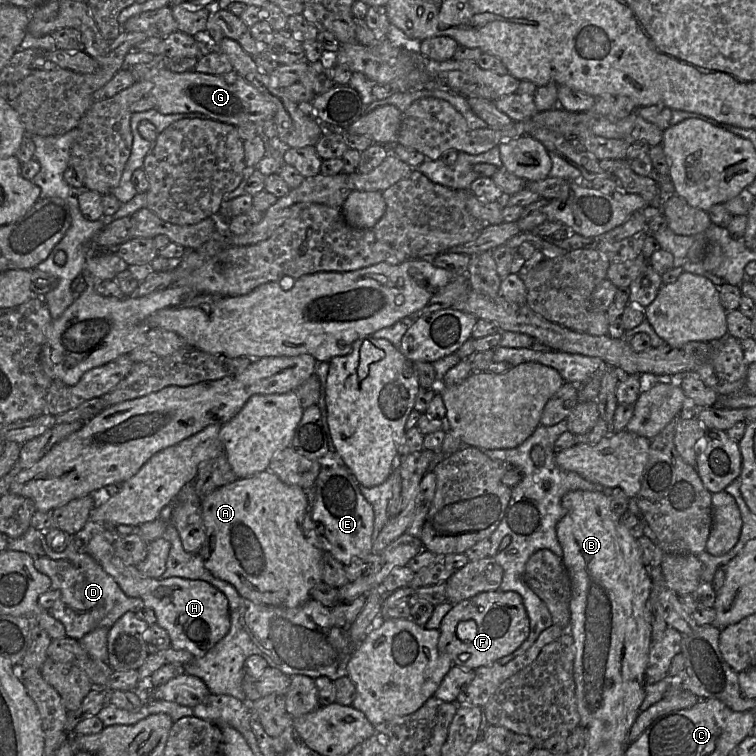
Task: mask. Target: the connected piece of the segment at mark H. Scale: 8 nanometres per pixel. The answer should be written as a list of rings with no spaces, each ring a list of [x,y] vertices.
[[[106,527],[102,532],[93,533],[89,541],[84,543],[84,551],[115,579],[127,596],[141,598],[145,607],[154,611],[156,624],[170,636],[171,648],[186,650],[196,658],[203,657],[230,630],[230,609],[226,595],[203,580],[182,577],[156,579],[144,575],[136,566],[126,565],[115,555],[113,542],[117,535],[116,527]]]

